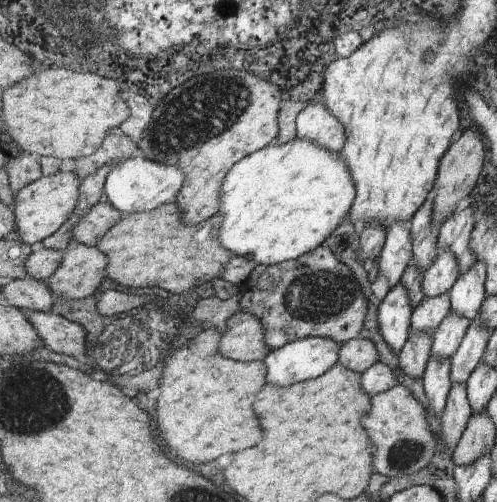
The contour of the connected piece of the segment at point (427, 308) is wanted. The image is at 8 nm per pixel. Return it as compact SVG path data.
M450 291L423 299L412 311L410 329L415 333L433 333L450 311Z

